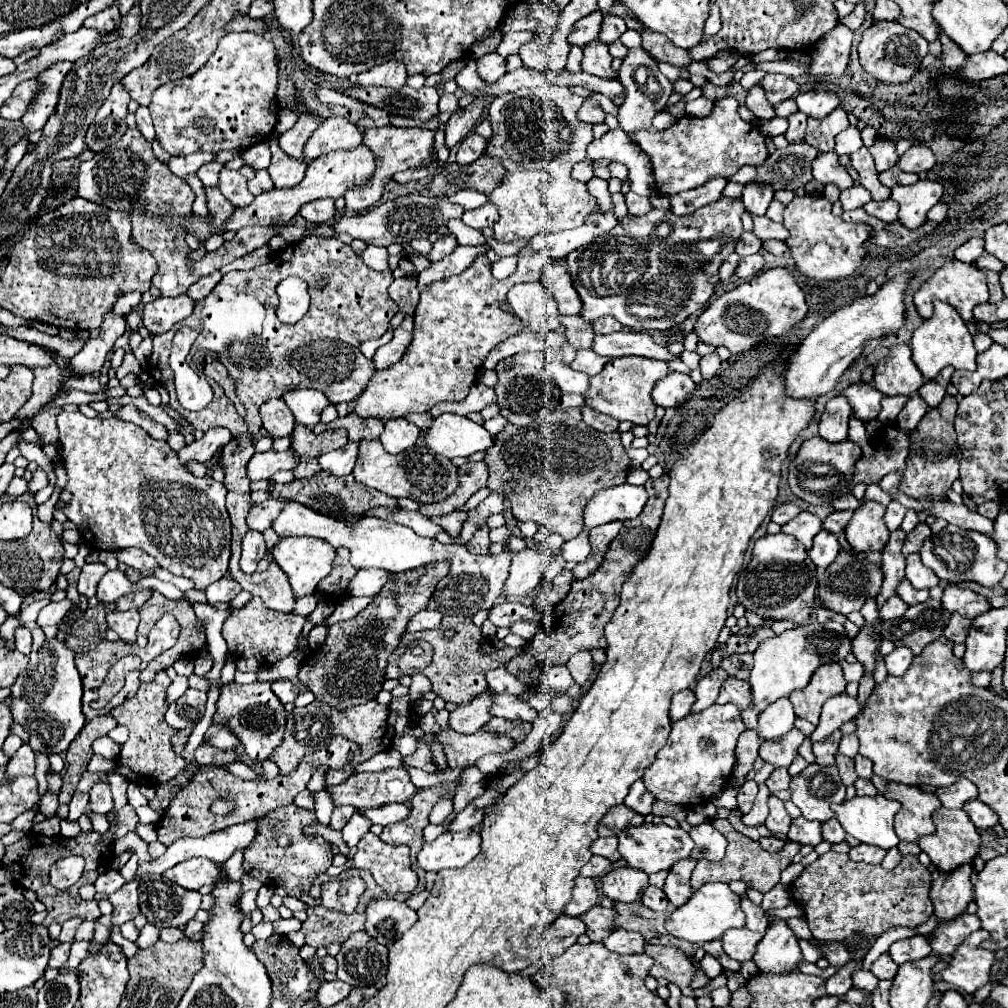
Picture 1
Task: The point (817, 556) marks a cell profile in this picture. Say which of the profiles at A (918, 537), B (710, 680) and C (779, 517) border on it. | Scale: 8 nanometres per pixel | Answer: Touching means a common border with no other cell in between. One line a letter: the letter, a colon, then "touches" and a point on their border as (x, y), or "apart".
A: apart
B: apart
C: apart

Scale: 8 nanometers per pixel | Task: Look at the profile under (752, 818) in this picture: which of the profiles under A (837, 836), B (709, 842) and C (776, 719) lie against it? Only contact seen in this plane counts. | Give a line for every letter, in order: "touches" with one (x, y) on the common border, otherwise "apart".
A: apart
B: apart
C: apart

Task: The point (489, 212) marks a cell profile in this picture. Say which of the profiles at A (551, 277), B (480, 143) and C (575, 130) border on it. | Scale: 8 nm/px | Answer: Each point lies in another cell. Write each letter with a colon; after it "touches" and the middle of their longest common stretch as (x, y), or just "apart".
A: apart
B: apart
C: touches (497, 211)

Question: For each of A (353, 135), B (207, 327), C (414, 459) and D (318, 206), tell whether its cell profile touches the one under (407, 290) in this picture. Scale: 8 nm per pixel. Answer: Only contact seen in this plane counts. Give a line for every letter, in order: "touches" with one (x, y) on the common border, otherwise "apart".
A: apart
B: touches (390, 296)
C: apart
D: apart

